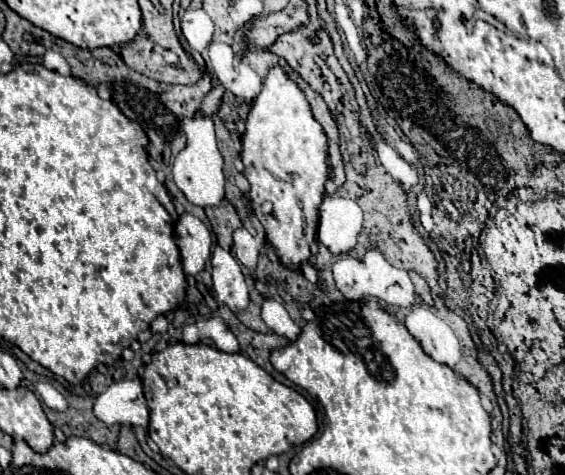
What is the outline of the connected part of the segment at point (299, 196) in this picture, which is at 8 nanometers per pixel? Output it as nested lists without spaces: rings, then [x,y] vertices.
[[[274,66],[274,68],[270,68],[270,72],[268,72],[268,76],[266,76],[266,80],[264,80],[264,86],[262,86],[262,92],[252,100],[252,104],[250,104],[250,112],[248,112],[248,118],[246,118],[246,132],[242,134],[242,164],[244,164],[244,176],[248,178],[248,182],[250,182],[250,192],[248,192],[248,198],[252,200],[252,210],[254,210],[254,214],[256,214],[256,218],[262,222],[262,226],[264,226],[264,230],[266,230],[266,238],[268,238],[268,242],[274,246],[274,250],[276,250],[276,254],[278,254],[278,258],[282,260],[282,264],[286,264],[286,266],[290,266],[290,268],[300,268],[300,262],[304,260],[304,258],[310,258],[310,246],[316,242],[316,232],[314,232],[314,228],[316,228],[316,224],[318,224],[318,204],[322,202],[322,196],[324,196],[324,184],[326,184],[326,178],[328,178],[328,174],[330,174],[330,168],[328,168],[328,140],[326,140],[326,132],[324,132],[324,128],[314,120],[314,116],[312,116],[312,108],[310,108],[310,104],[308,104],[308,100],[306,100],[306,96],[304,96],[304,92],[300,90],[300,86],[280,68],[280,66]]]

